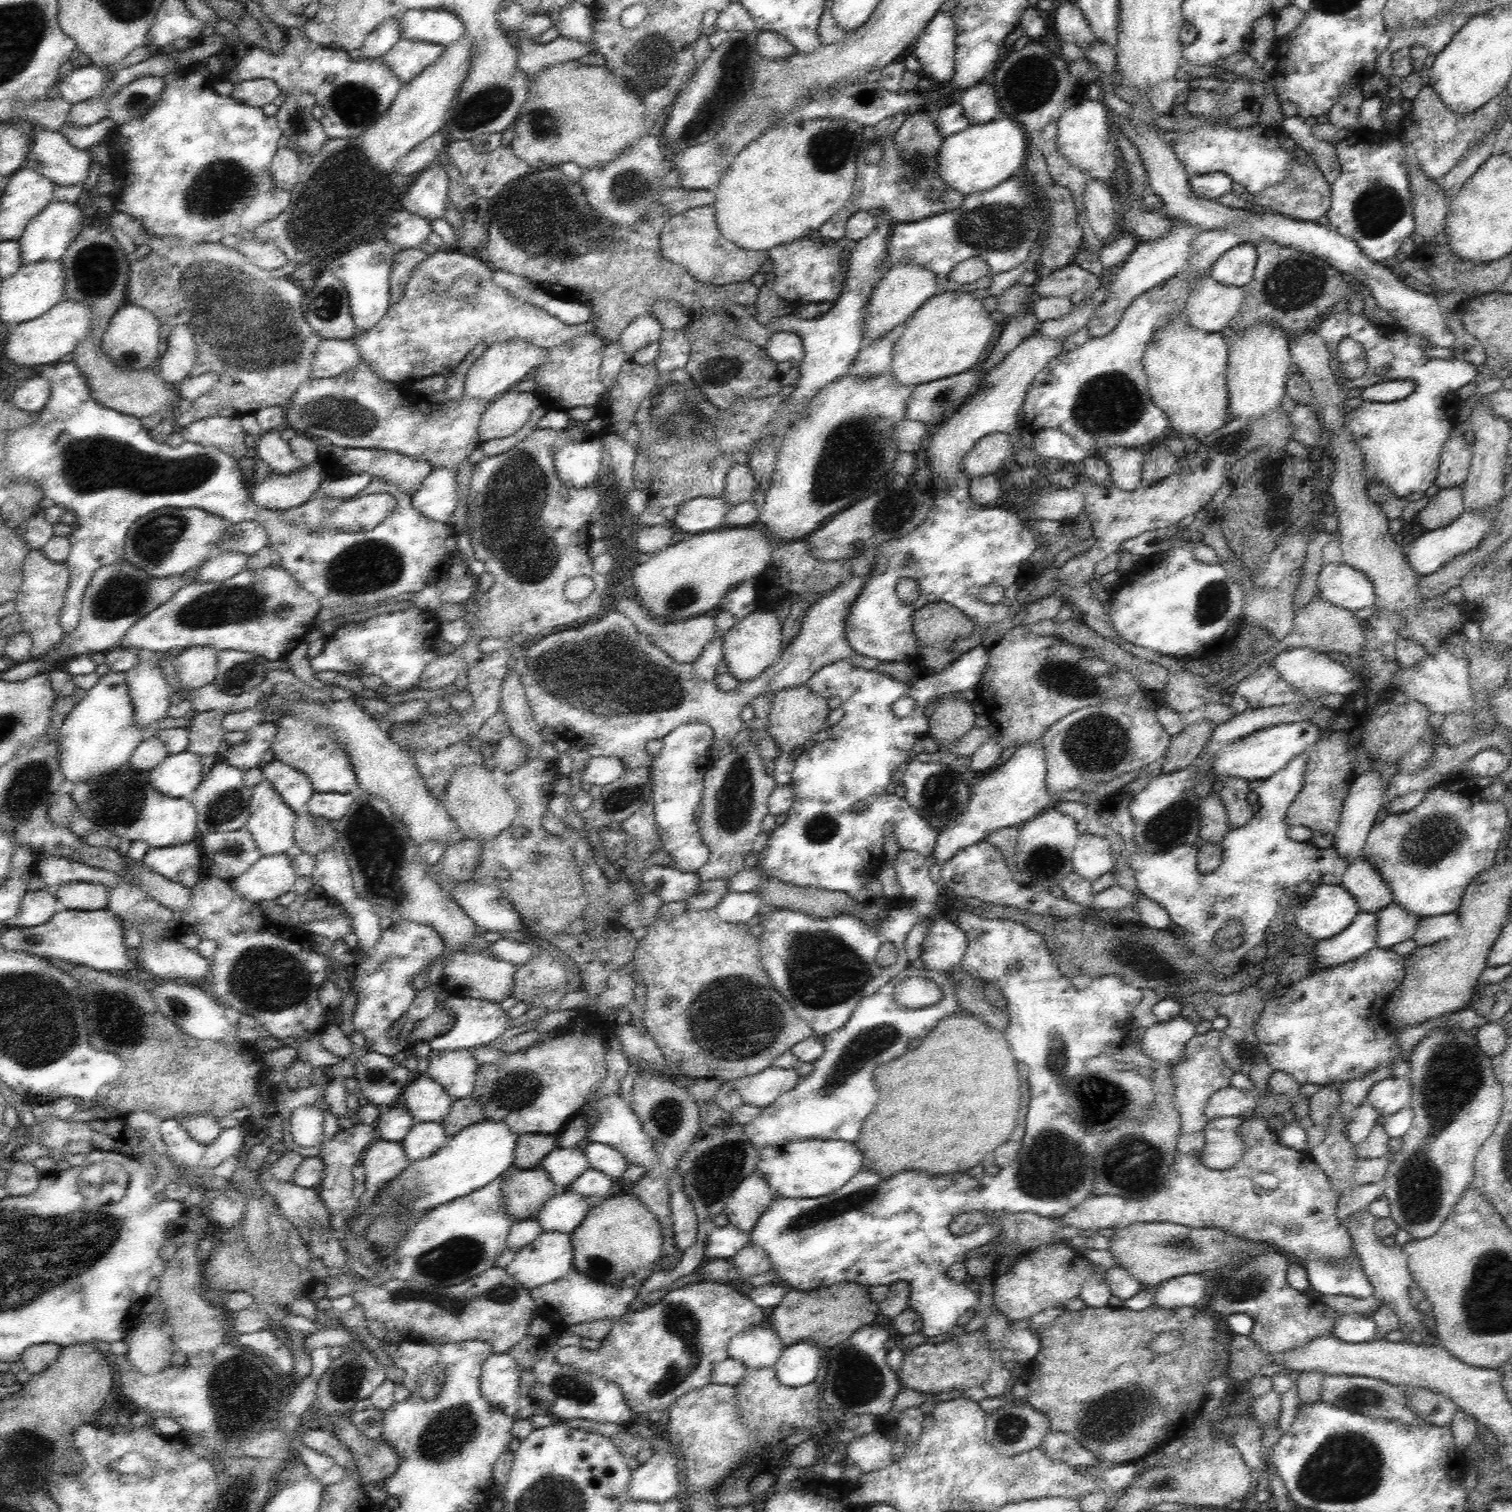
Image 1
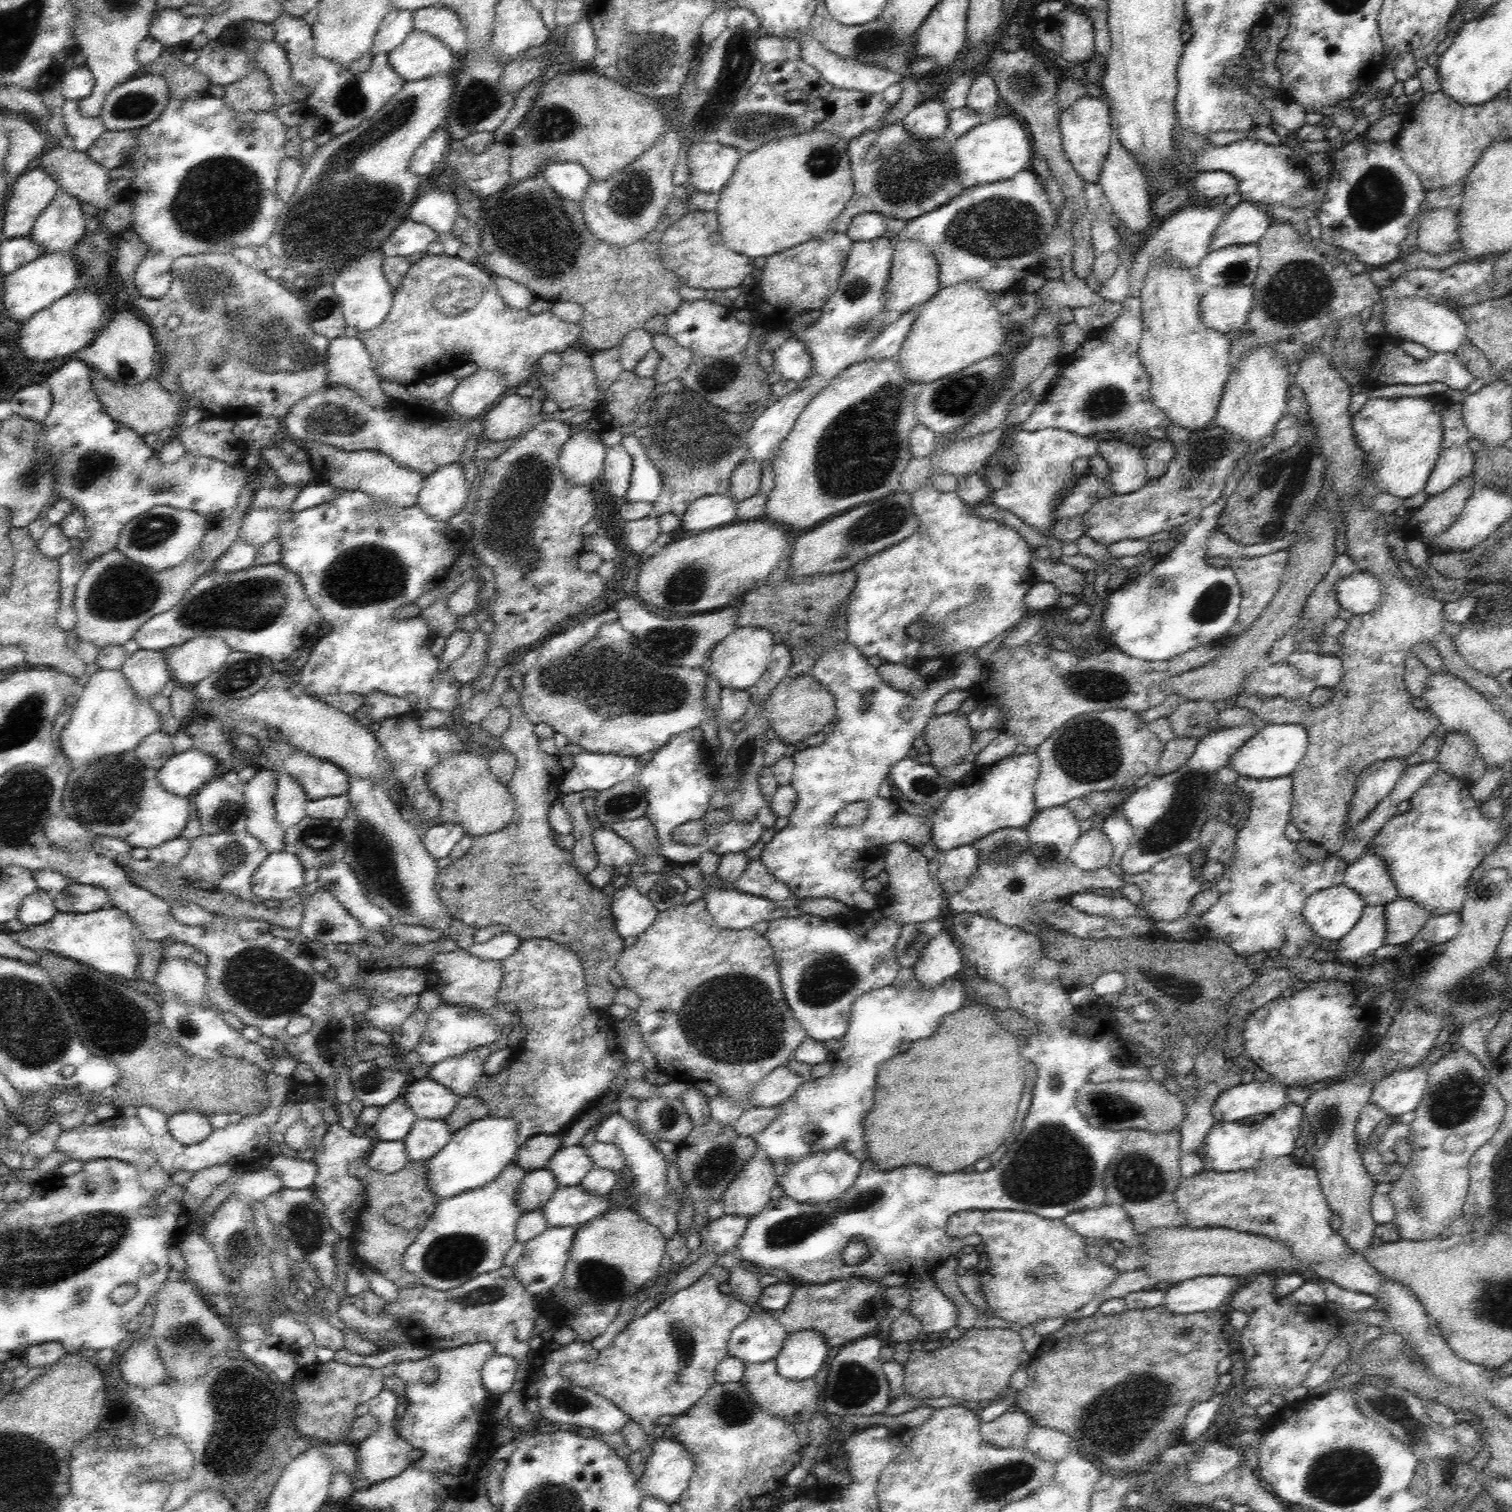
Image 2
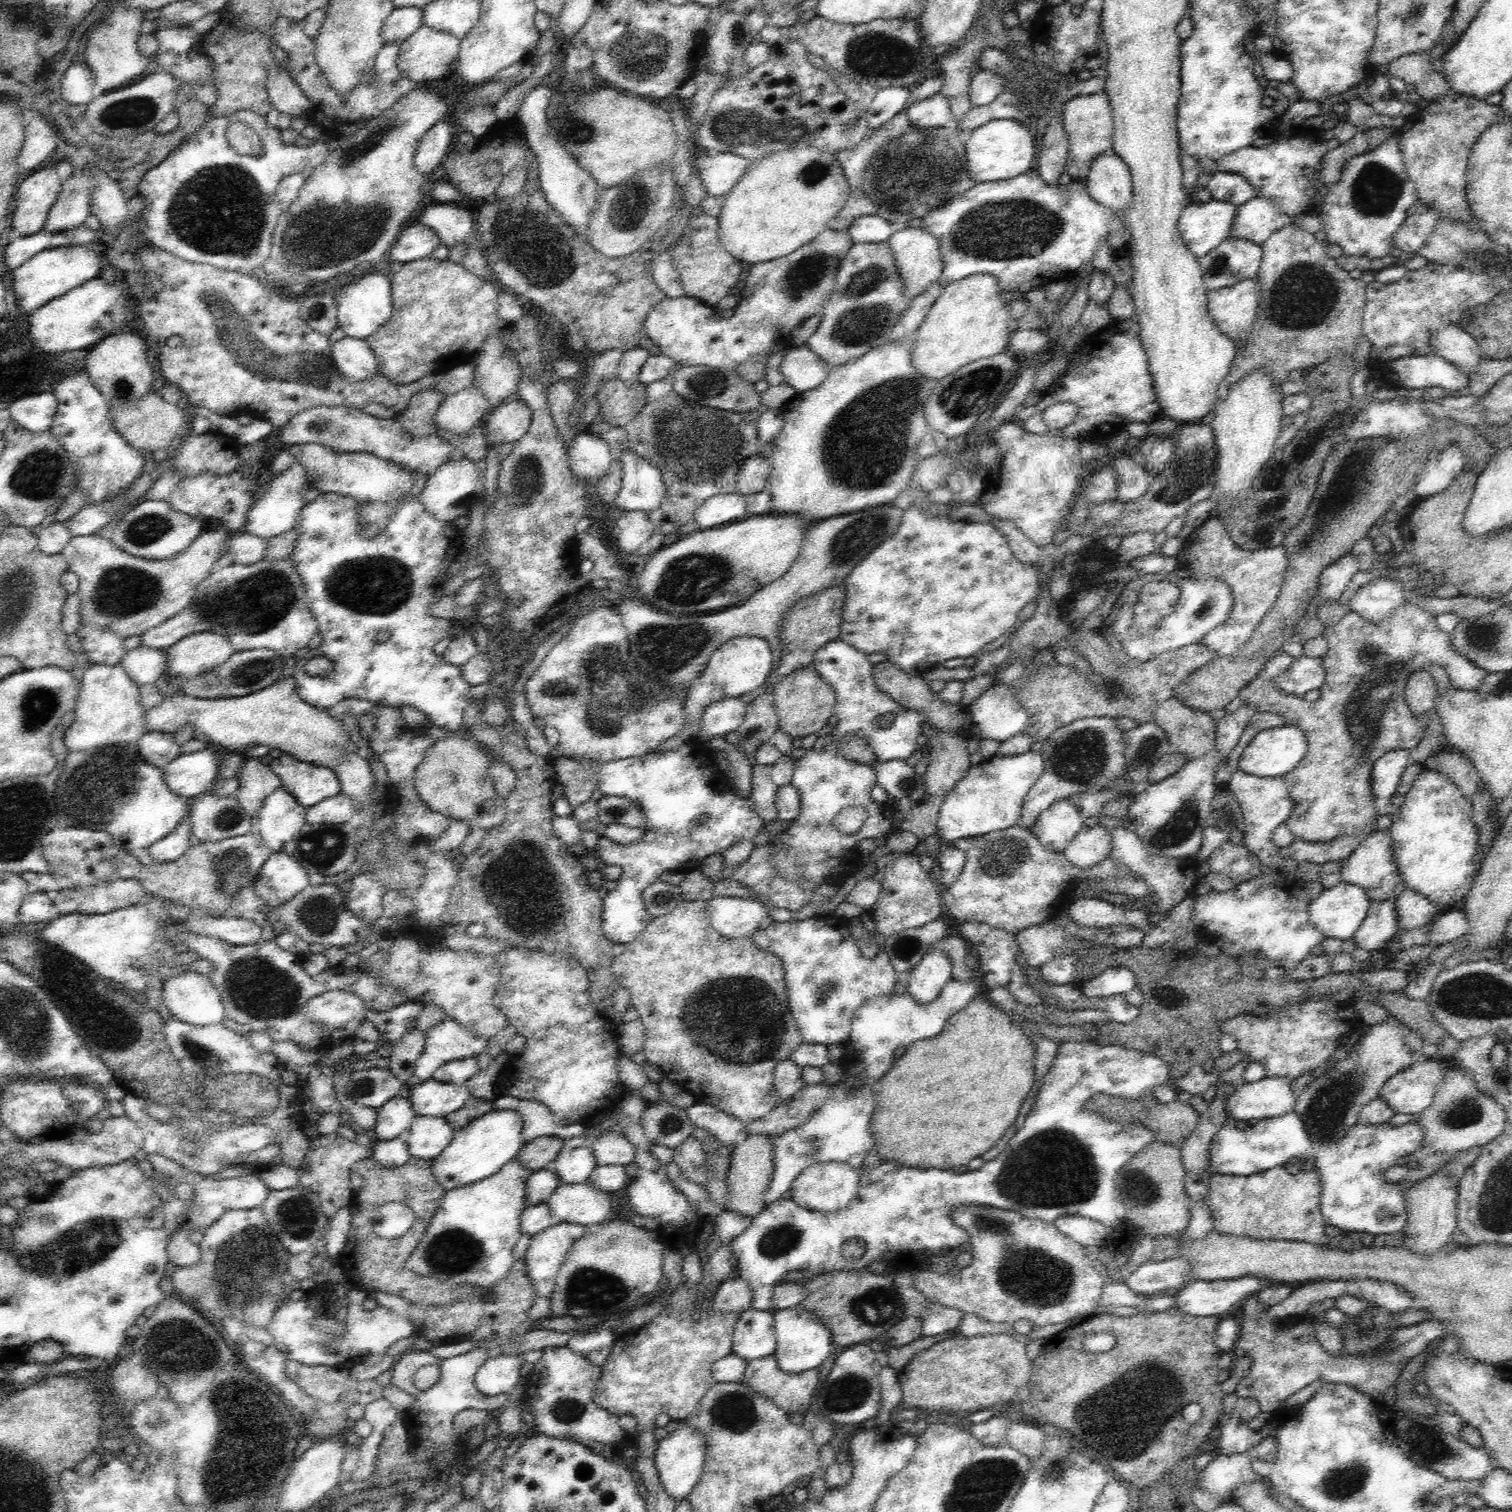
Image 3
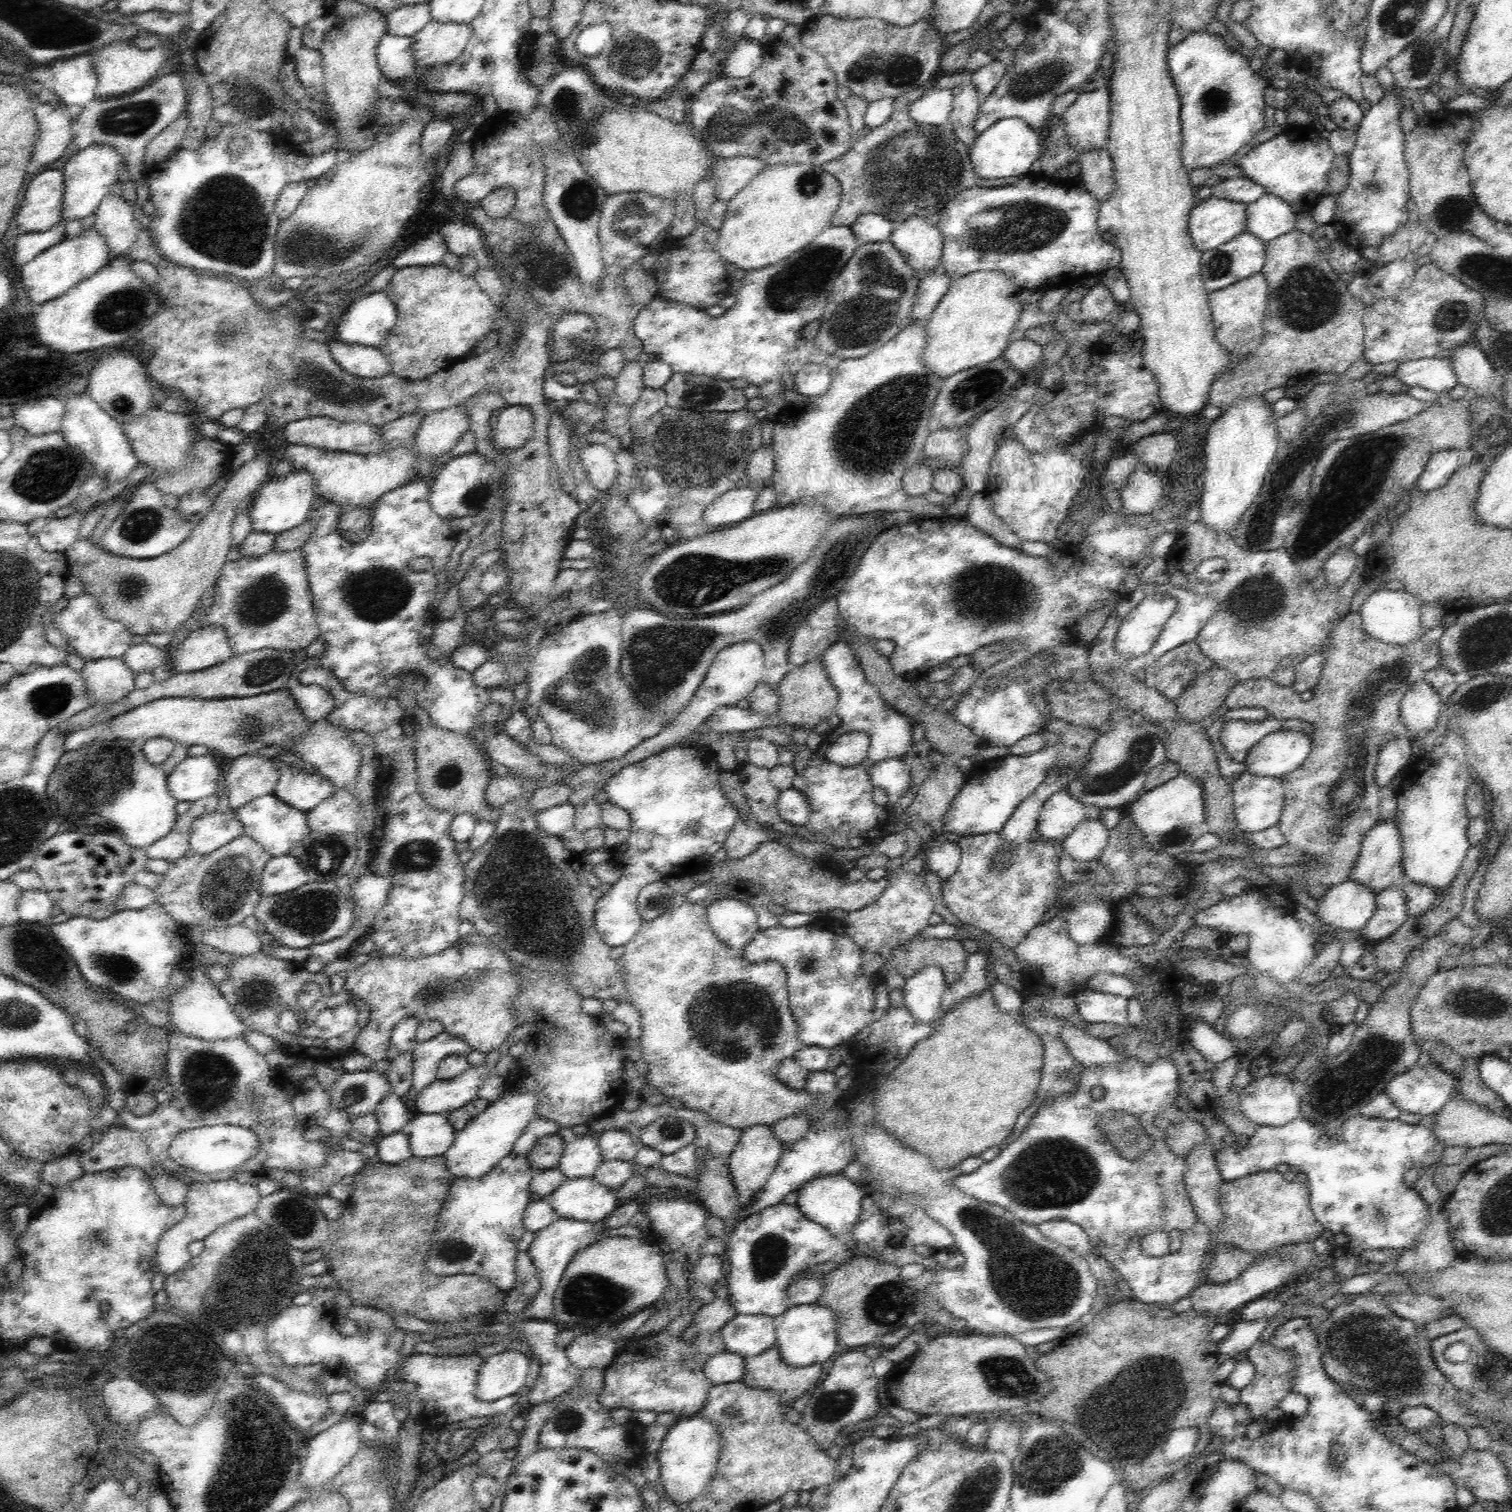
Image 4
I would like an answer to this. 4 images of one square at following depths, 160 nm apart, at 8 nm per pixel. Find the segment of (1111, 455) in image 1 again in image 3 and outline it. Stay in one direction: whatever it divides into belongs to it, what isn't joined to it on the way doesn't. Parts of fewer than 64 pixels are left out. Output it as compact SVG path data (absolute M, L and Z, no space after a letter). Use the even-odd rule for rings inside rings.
M1115 454L1108 462L1117 474L1117 500L1126 503L1139 500L1149 488L1153 475L1145 468L1145 463L1131 457Z

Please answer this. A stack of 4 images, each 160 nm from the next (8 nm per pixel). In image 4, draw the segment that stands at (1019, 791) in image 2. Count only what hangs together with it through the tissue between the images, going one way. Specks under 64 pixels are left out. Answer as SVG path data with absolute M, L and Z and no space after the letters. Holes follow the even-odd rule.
M1058 742L1047 745L1030 756L1000 757L1000 760L982 760L966 774L966 784L952 799L944 815L943 831L962 835L985 835L988 832L1001 832L1006 821L1016 807L1042 784L1050 766L1055 762L1060 747Z

